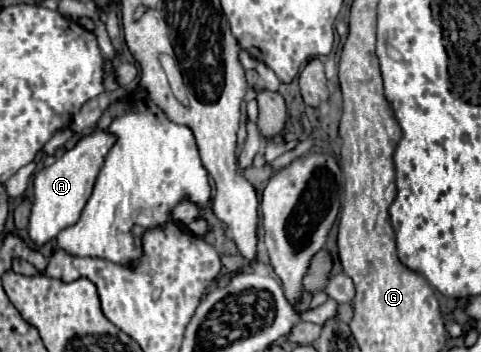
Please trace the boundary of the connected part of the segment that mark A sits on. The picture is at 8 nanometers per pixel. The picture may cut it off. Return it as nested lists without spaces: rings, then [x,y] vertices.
[[[95,129],[93,133],[83,135],[77,141],[77,145],[65,151],[65,155],[59,157],[53,165],[43,167],[37,173],[33,189],[33,209],[29,219],[29,237],[33,239],[35,245],[45,245],[47,241],[55,239],[61,229],[75,225],[79,221],[79,215],[93,191],[93,183],[103,165],[103,159],[115,141],[117,137],[111,135],[109,131]]]

